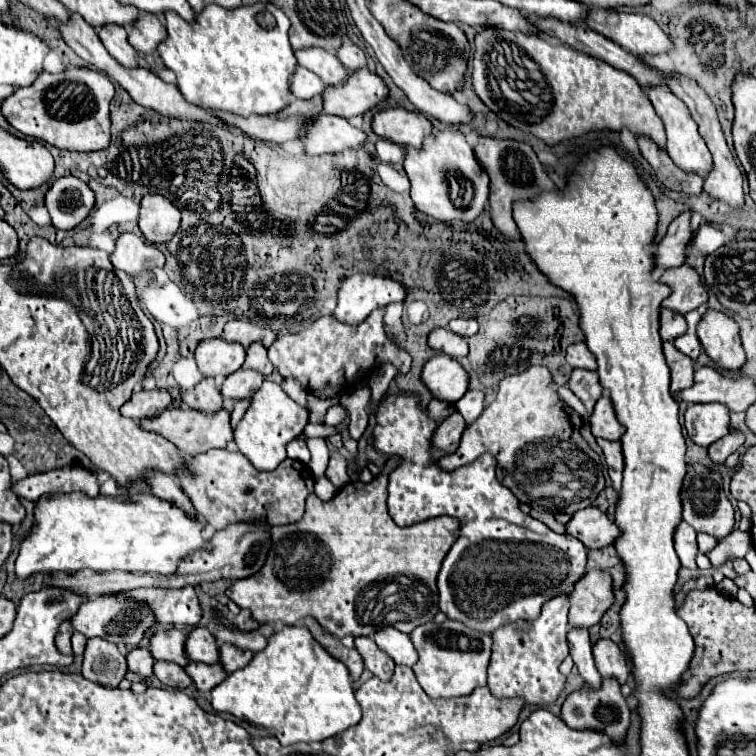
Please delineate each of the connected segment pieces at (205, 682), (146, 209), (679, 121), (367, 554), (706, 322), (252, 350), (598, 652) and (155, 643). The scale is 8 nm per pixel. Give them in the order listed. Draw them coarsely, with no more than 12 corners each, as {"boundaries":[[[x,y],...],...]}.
{"boundaries":[[[191,661],[185,671],[201,693],[223,683],[221,663]],[[161,195],[141,201],[139,229],[151,243],[173,239],[181,211]],[[647,87],[665,123],[665,149],[687,171],[711,171],[711,153],[687,105]],[[369,485],[273,529],[227,597],[257,623],[411,633],[453,517],[397,527]],[[707,309],[697,323],[705,353],[723,369],[745,363],[739,325]],[[261,343],[247,349],[245,369],[255,369],[265,377],[273,373],[267,349]],[[617,643],[593,645],[595,667],[603,677],[627,683],[631,671]],[[177,629],[151,637],[149,651],[157,661],[185,667],[187,635]]]}

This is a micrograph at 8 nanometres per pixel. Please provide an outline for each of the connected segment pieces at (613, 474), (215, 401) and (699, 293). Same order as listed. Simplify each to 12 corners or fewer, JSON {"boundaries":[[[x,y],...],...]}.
{"boundaries":[[[597,439],[609,465],[613,489],[621,491],[621,441]],[[213,377],[201,379],[181,401],[191,409],[215,413],[223,407]],[[689,265],[667,269],[661,281],[673,291],[663,307],[679,313],[709,299],[699,273]]]}

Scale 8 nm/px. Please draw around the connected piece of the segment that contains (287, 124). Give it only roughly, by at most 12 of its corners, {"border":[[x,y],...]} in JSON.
{"border":[[321,97],[291,99],[271,115],[211,113],[245,135],[271,143],[299,139],[307,113],[321,111]]}

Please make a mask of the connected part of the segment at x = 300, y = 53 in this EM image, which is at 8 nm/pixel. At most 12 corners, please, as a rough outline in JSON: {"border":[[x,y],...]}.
{"border":[[325,49],[293,53],[297,63],[317,73],[325,85],[347,79],[347,69]]}

